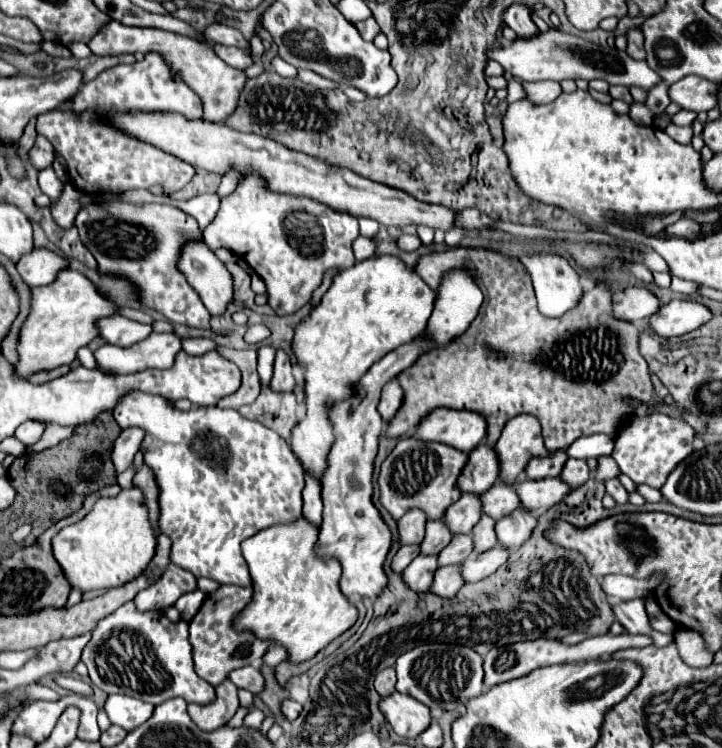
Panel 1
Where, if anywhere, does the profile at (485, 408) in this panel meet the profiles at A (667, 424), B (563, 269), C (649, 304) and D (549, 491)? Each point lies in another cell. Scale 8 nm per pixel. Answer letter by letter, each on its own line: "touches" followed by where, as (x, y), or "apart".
A: touches (622, 422)
B: touches (536, 298)
C: touches (615, 317)
D: apart

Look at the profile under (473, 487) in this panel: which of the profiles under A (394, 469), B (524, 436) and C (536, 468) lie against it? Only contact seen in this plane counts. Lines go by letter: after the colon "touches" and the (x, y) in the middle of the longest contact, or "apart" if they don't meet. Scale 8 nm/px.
A: touches (459, 475)
B: touches (497, 461)
C: apart

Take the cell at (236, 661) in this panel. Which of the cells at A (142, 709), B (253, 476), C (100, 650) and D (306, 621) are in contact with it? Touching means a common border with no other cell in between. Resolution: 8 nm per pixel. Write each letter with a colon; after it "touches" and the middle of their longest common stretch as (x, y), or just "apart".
A: apart
B: touches (236, 584)
C: touches (193, 659)
D: touches (246, 633)

